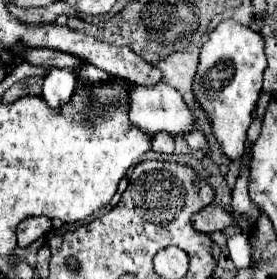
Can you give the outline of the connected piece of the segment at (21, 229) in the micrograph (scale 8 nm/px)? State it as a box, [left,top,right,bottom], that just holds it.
[17,216,51,248]

